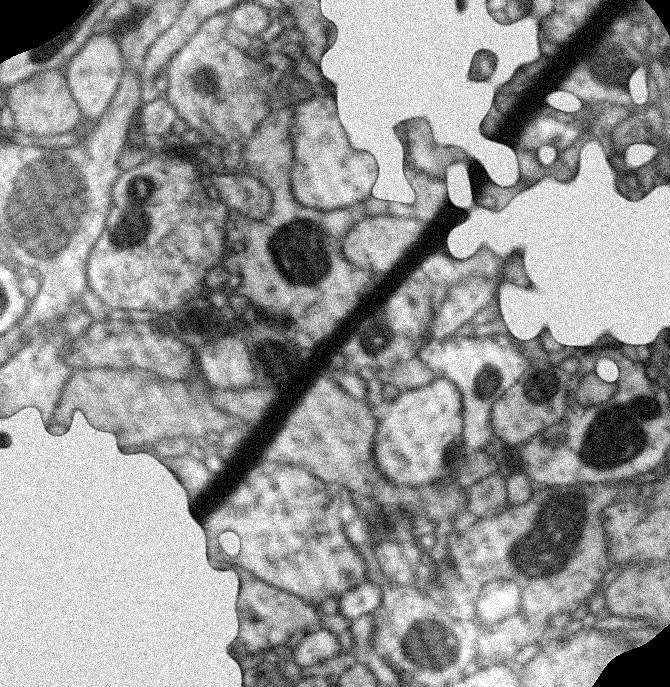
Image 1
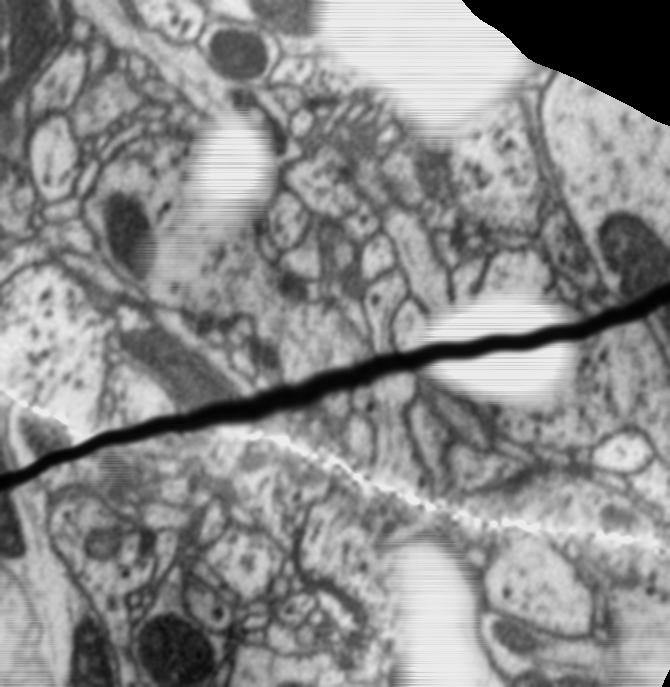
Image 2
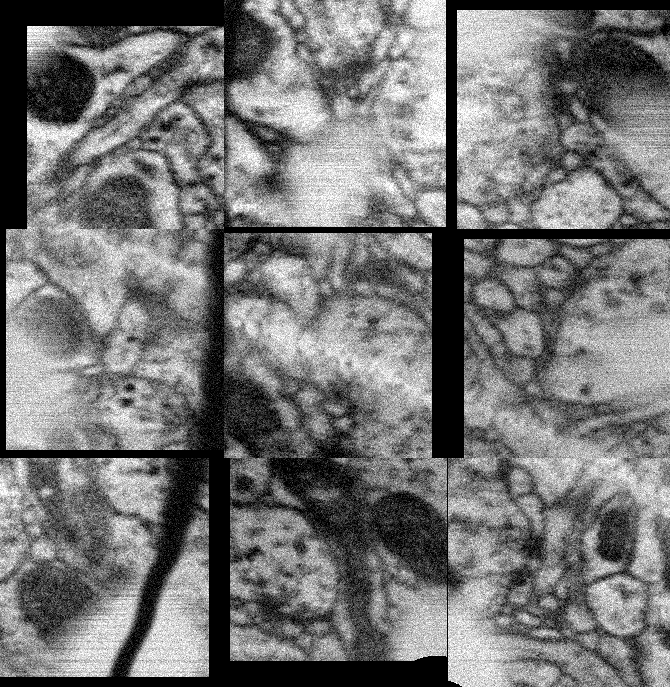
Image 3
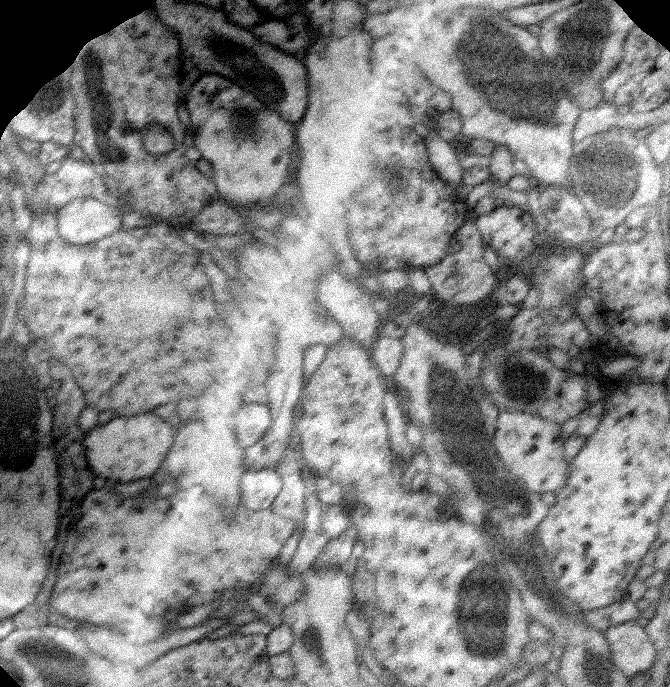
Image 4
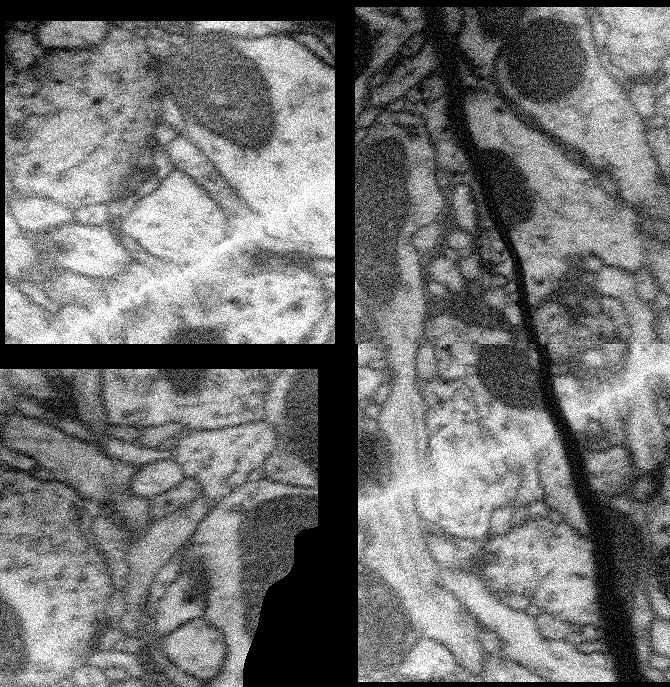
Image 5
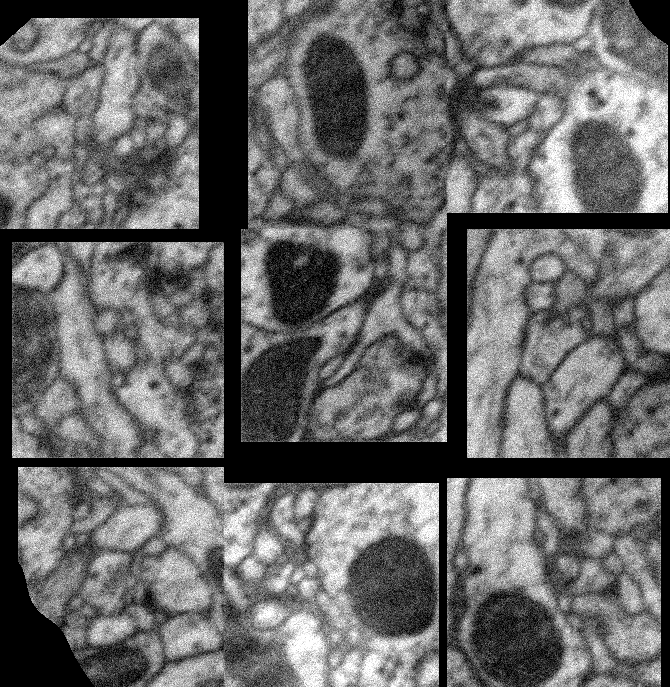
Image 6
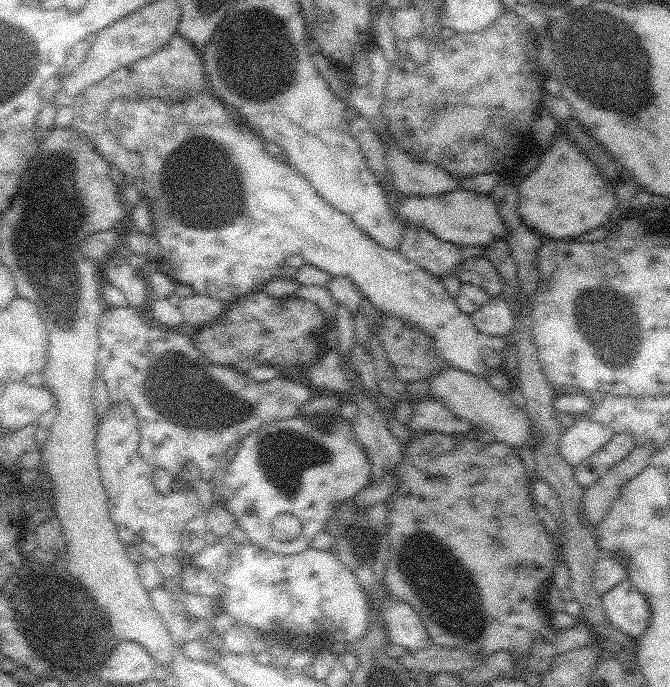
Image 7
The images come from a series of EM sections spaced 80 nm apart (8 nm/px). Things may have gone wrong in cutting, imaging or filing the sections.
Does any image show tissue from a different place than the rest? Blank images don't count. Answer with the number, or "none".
1

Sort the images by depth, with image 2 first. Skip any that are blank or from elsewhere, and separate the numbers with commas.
2, 4, 3, 5, 7, 6

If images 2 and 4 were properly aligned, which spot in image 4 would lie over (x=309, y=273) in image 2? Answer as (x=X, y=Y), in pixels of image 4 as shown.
(x=325, y=509)

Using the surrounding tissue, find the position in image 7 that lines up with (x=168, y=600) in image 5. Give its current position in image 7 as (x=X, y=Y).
(x=606, y=562)

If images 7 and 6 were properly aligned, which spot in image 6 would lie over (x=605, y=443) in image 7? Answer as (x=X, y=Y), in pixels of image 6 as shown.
(x=526, y=84)

